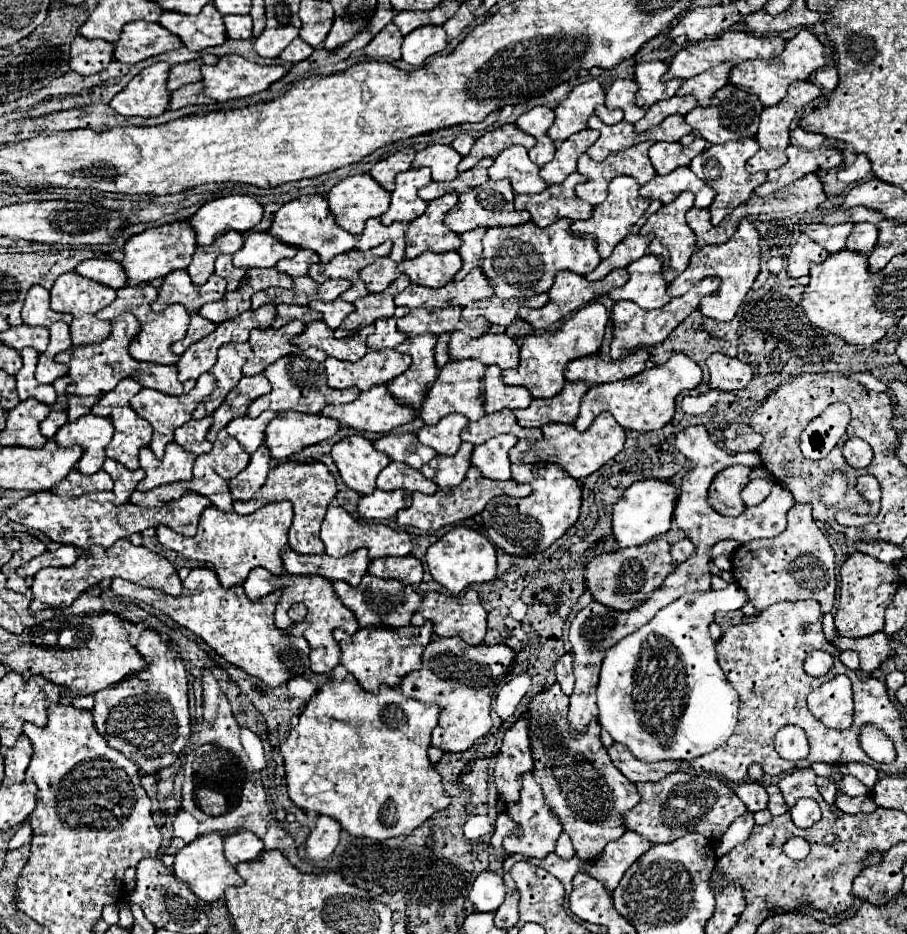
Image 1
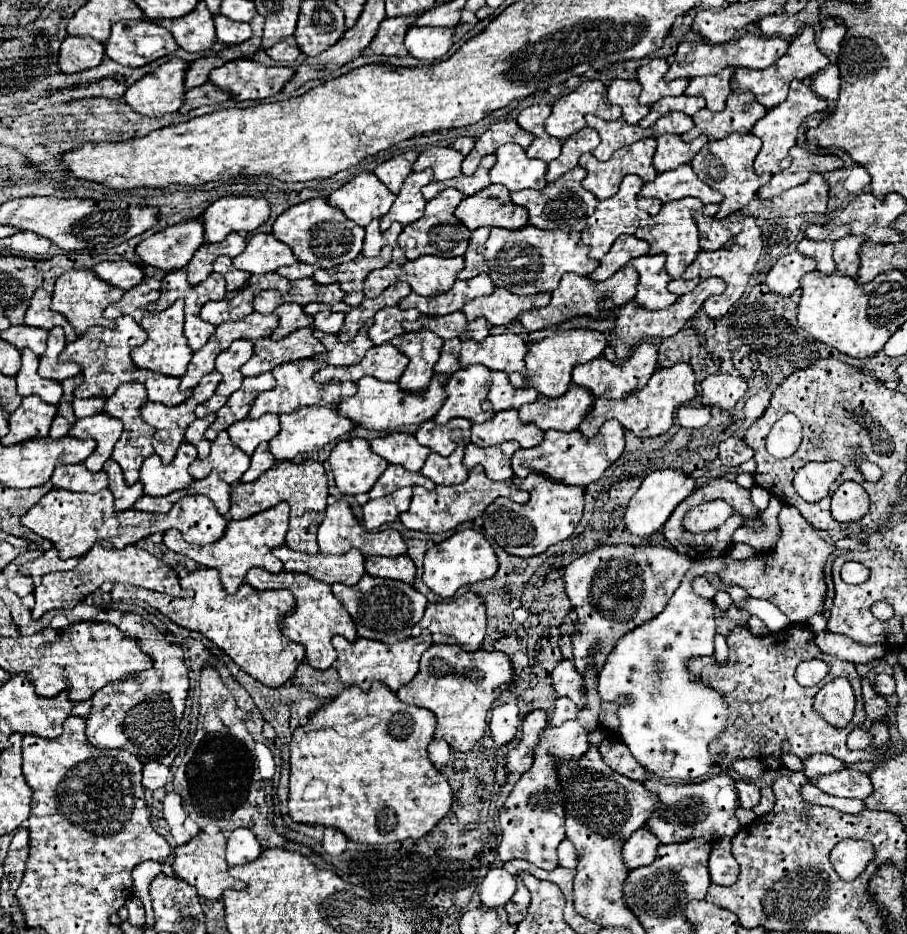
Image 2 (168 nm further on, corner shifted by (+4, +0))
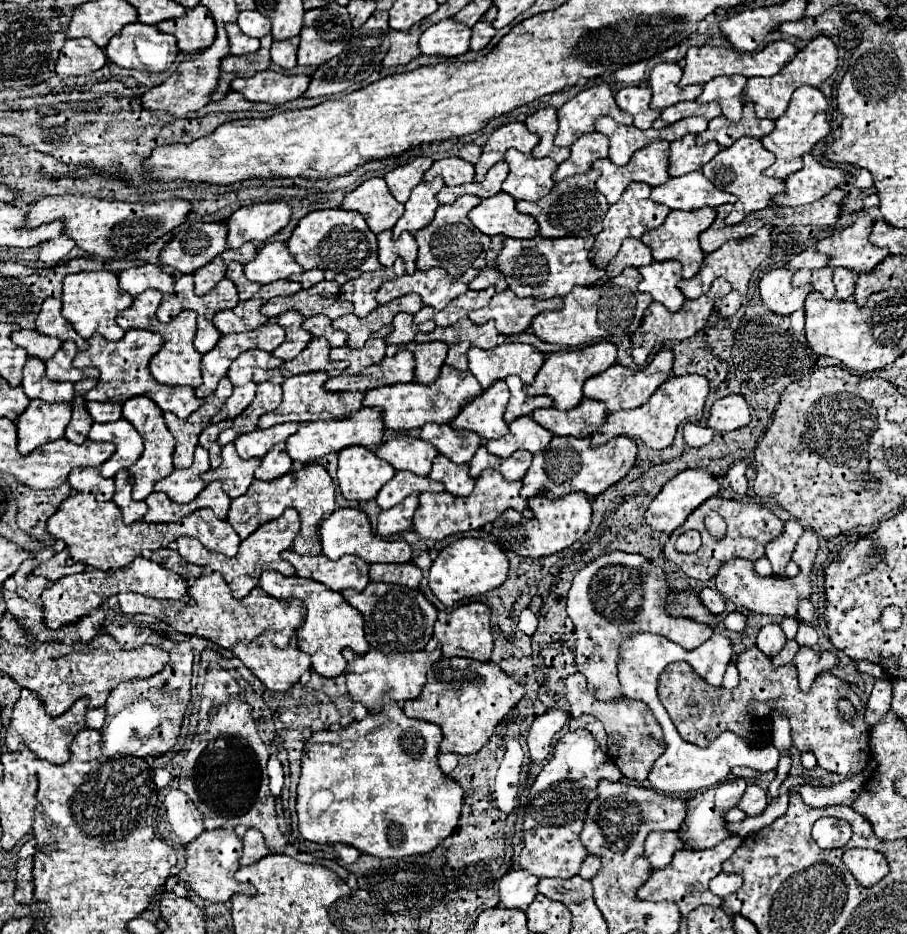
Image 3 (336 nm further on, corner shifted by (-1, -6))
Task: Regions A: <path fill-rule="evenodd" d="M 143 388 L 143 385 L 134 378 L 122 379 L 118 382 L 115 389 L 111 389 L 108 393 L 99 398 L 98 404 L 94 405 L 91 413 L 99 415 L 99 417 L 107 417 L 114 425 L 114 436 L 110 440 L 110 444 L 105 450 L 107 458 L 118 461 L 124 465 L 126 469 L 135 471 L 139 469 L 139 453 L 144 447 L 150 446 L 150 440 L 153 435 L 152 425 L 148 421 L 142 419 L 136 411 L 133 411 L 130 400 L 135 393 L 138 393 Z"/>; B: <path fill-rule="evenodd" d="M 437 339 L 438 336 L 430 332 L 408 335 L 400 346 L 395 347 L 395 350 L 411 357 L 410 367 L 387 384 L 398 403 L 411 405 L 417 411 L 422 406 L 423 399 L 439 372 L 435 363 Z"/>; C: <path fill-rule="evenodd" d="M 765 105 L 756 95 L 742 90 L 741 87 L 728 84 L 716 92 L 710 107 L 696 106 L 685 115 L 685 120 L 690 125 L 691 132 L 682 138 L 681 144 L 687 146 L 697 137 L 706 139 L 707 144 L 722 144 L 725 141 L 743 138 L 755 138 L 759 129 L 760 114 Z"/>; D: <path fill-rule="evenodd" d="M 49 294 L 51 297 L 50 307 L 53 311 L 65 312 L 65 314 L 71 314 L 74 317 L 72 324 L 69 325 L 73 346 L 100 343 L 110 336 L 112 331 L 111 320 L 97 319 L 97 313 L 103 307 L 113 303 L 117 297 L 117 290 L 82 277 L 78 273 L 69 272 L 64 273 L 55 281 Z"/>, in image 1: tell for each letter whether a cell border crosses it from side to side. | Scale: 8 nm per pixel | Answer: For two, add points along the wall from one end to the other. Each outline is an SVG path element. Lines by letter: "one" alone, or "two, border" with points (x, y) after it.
A: one
B: one
C: one
D: one

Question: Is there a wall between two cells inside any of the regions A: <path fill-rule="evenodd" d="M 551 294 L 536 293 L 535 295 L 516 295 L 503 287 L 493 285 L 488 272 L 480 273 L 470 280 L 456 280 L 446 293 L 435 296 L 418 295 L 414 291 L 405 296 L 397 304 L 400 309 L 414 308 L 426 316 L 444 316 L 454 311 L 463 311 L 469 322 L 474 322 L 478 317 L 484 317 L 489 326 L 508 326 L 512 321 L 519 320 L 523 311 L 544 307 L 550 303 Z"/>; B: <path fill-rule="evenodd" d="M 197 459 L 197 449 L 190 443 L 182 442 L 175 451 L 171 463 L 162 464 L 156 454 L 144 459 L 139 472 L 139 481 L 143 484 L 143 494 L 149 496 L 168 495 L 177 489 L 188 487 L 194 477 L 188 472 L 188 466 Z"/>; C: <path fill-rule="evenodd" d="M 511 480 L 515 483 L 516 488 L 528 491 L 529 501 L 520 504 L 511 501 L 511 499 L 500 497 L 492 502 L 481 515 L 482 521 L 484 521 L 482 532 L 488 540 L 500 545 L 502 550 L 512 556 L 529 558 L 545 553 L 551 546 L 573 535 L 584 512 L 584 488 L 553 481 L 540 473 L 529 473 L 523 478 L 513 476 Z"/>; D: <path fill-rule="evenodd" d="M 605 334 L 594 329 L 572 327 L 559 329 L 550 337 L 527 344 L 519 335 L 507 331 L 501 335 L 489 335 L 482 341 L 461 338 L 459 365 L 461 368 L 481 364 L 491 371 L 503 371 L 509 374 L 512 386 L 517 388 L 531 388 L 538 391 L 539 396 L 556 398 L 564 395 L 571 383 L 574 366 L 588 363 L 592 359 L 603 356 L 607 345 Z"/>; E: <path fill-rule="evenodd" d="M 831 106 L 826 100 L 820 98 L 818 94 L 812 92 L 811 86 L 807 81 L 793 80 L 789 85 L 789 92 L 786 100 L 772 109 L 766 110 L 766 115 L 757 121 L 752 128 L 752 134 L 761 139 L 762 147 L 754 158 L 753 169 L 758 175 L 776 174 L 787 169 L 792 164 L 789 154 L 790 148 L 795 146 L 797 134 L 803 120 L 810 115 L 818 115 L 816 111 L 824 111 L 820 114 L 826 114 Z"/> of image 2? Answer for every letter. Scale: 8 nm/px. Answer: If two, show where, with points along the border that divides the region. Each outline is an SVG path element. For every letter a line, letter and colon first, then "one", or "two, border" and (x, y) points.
A: two, border (495, 287), (491, 293), (469, 300), (460, 309)
B: one
C: one
D: two, border (529, 344), (524, 356), (525, 370), (509, 374)
E: one

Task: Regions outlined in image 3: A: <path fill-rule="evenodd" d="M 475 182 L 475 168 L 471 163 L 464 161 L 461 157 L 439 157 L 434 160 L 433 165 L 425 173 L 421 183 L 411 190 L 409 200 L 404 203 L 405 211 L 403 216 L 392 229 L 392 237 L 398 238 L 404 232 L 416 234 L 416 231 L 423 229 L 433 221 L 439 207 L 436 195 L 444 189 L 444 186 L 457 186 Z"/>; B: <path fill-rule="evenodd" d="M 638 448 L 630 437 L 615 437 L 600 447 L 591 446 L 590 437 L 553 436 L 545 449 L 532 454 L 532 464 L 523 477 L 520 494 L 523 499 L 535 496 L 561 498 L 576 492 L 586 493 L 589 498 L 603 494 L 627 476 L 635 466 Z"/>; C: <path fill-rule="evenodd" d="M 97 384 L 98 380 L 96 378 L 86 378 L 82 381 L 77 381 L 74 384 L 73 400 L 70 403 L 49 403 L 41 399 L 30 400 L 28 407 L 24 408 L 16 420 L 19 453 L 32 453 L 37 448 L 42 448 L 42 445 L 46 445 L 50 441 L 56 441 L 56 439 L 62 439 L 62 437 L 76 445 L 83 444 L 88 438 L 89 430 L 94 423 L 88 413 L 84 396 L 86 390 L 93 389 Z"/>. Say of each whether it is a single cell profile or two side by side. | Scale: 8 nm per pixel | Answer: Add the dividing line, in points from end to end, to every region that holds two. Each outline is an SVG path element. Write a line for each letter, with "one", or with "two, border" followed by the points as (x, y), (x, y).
A: two, border (423, 180), (431, 180), (438, 175), (444, 185)
B: one
C: two, border (70, 403), (71, 415), (64, 430), (64, 436)

